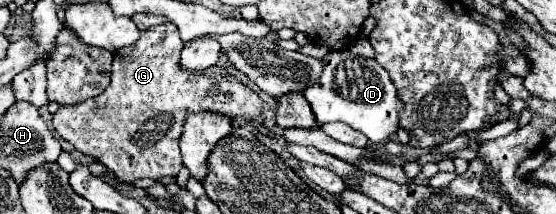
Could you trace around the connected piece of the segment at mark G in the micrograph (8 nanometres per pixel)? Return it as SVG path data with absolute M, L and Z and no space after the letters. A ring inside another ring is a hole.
M164 23L142 31L134 45L128 45L114 55L112 81L108 89L74 107L60 107L54 113L54 129L78 151L92 155L116 173L120 181L134 183L138 179L176 177L182 169L178 139L188 113L216 111L228 119L254 121L264 113L264 101L238 77L222 65L206 71L182 71L178 55L184 41L178 27Z

